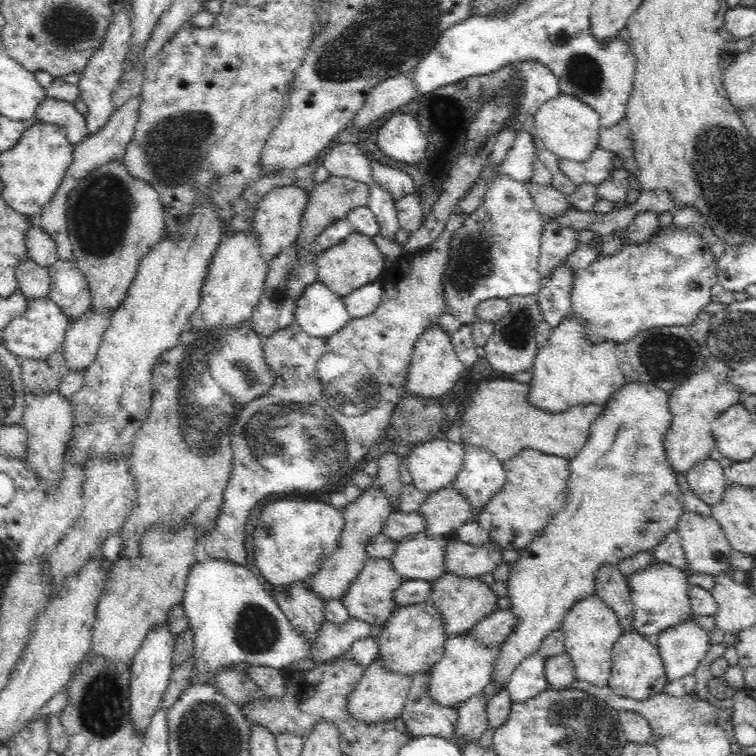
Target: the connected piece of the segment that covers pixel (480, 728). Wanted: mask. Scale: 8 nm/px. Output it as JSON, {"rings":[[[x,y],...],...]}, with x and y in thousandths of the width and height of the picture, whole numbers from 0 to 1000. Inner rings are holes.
{"rings":[[[635,919],[622,923],[606,937],[606,966],[604,976],[607,984],[611,981],[631,981],[646,963],[646,948],[643,948],[644,923]]]}

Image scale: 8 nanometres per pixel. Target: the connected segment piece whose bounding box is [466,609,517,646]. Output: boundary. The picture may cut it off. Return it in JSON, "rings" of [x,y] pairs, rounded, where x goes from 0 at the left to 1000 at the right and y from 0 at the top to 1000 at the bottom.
{"rings":[[[675,806],[656,807],[616,833],[616,837],[627,837],[642,852],[656,854],[671,845],[683,824],[684,817]]]}

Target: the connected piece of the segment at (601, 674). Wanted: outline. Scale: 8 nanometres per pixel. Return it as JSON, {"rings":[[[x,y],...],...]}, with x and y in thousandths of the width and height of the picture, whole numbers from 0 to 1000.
{"rings":[[[787,784],[759,796],[746,813],[742,835],[746,840],[747,864],[762,884],[761,899],[786,907],[802,907],[808,893],[808,866],[812,851],[828,833],[821,831],[820,816]]]}

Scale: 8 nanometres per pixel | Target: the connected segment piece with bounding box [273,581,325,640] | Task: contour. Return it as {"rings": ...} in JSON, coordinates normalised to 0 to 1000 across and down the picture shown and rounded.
{"rings":[[[406,769],[389,771],[377,780],[364,783],[361,791],[384,825],[407,847],[415,847],[418,835],[430,823],[429,796],[406,780],[405,771]]]}

